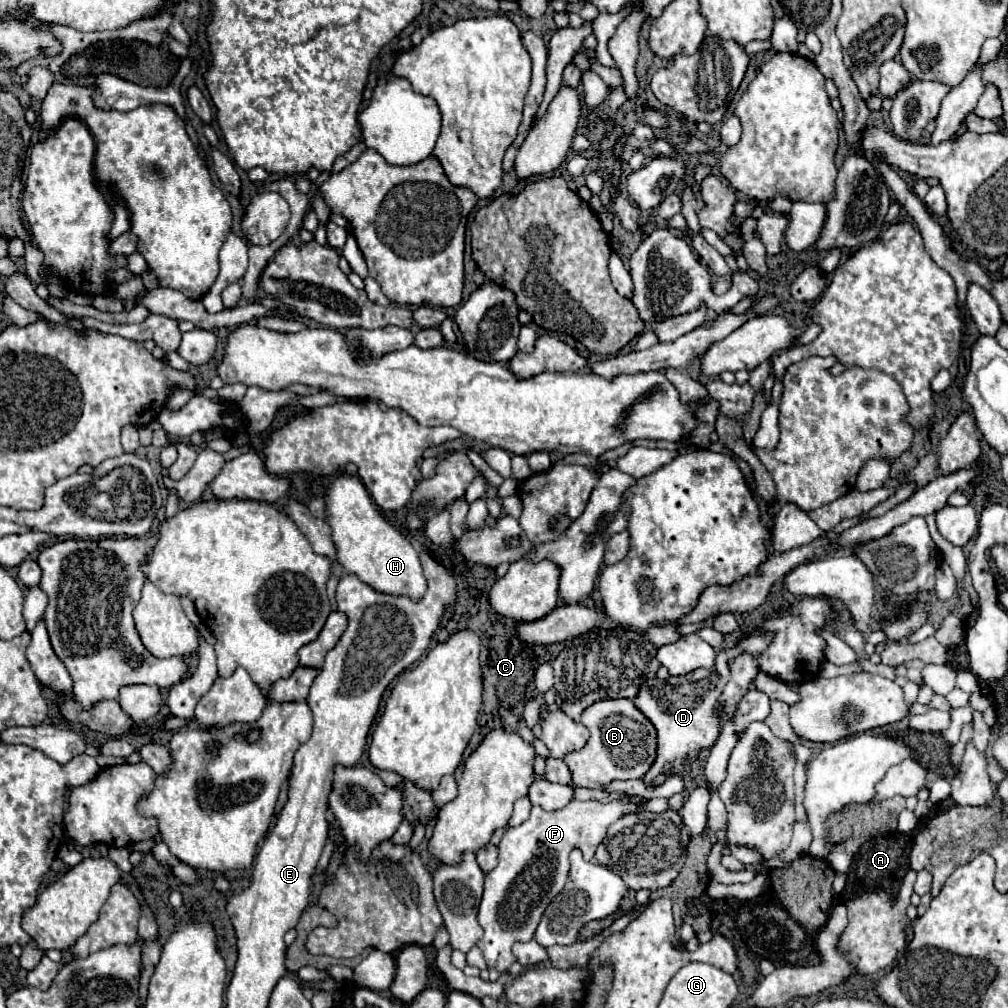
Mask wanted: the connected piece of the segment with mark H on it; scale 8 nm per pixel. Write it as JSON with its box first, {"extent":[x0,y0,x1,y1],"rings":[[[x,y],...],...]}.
{"extent":[327,476,427,600],"rings":[[[337,476],[327,490],[327,524],[333,530],[333,542],[337,546],[337,560],[361,582],[369,584],[381,594],[407,596],[411,600],[421,600],[427,592],[427,580],[423,576],[423,566],[419,552],[411,542],[393,528],[373,504],[365,484],[357,476]]]}

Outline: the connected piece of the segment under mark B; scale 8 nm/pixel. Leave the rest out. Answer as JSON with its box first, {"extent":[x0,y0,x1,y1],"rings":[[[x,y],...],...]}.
{"extent":[563,700,657,788],"rings":[[[599,700],[583,710],[581,722],[589,728],[591,738],[579,752],[569,752],[563,762],[571,770],[573,786],[603,788],[613,780],[643,778],[655,760],[657,734],[653,724],[633,706],[631,700]]]}

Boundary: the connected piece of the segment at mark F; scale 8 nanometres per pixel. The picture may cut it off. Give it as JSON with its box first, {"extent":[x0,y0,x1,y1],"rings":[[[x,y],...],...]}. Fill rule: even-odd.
{"extent":[477,800,637,974],"rings":[[[573,800],[565,808],[555,810],[555,812],[547,812],[539,806],[533,806],[527,822],[523,822],[521,826],[515,826],[515,828],[507,828],[507,832],[503,834],[503,838],[499,842],[499,864],[497,864],[495,870],[491,870],[485,876],[485,892],[483,892],[479,914],[477,914],[479,926],[483,928],[483,938],[477,942],[477,946],[481,948],[481,952],[485,956],[487,968],[495,968],[495,970],[499,970],[499,974],[507,972],[511,968],[511,964],[517,962],[515,954],[511,950],[513,944],[533,940],[535,928],[539,926],[539,920],[541,920],[545,908],[567,884],[569,866],[571,866],[569,864],[571,850],[579,848],[583,852],[585,860],[593,860],[597,846],[607,836],[607,828],[615,820],[619,820],[621,816],[635,814],[635,812],[637,812],[637,806],[631,804],[631,802],[601,804],[601,802],[595,802],[595,800],[589,800],[589,802]]]}

